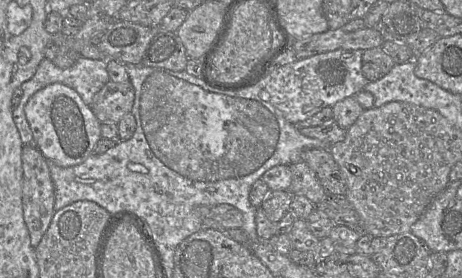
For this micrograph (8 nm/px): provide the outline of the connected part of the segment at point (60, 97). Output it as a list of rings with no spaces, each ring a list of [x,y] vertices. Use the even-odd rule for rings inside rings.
[[[53,83],[33,94],[25,106],[25,115],[33,134],[33,144],[48,160],[61,167],[70,167],[83,163],[92,155],[97,142],[101,139],[101,122],[96,118],[90,106],[71,87]]]

